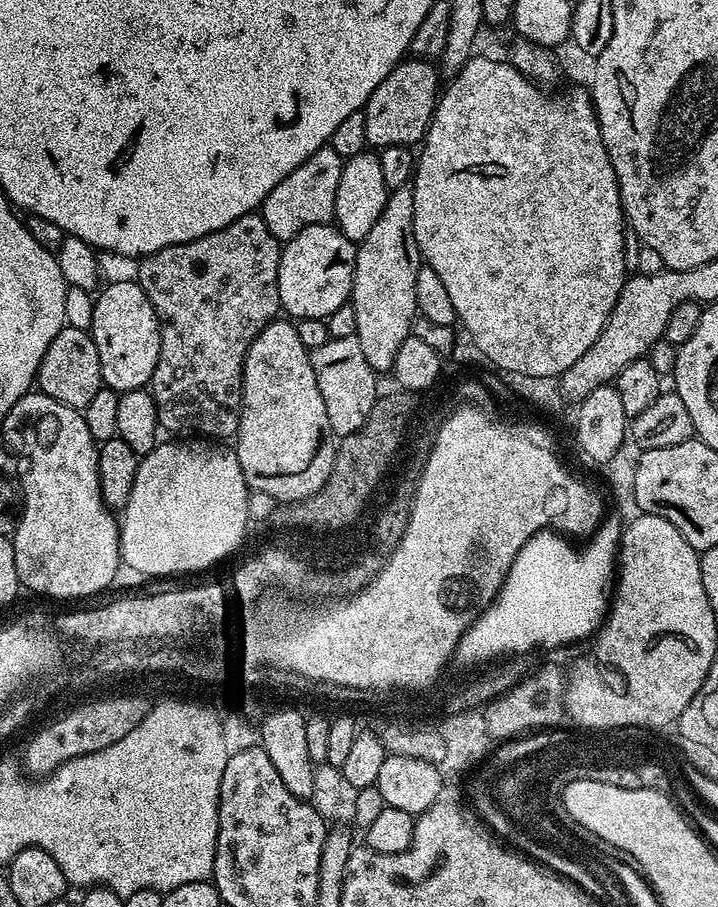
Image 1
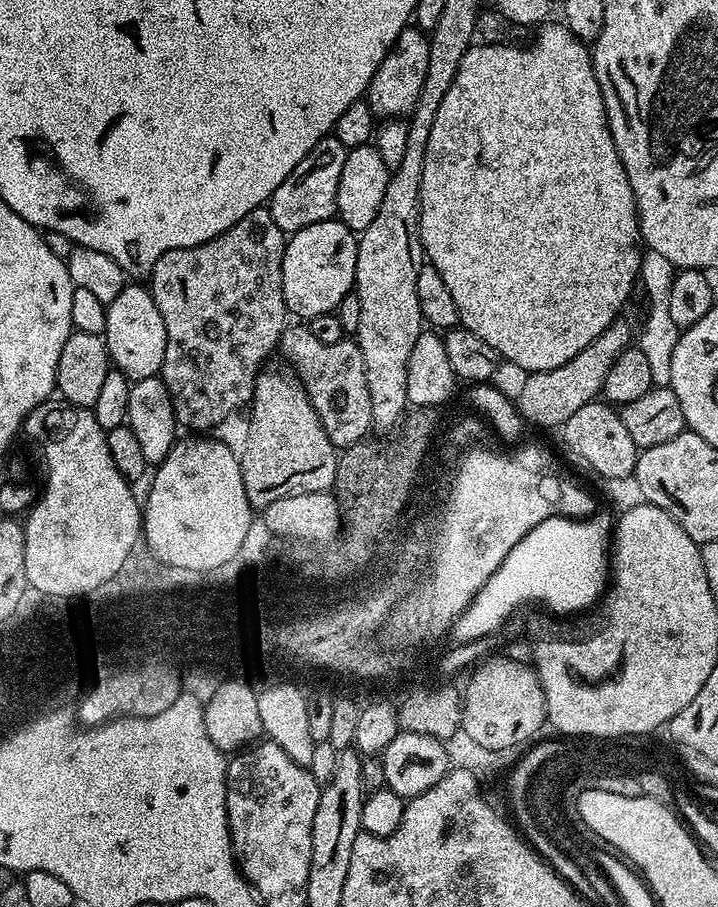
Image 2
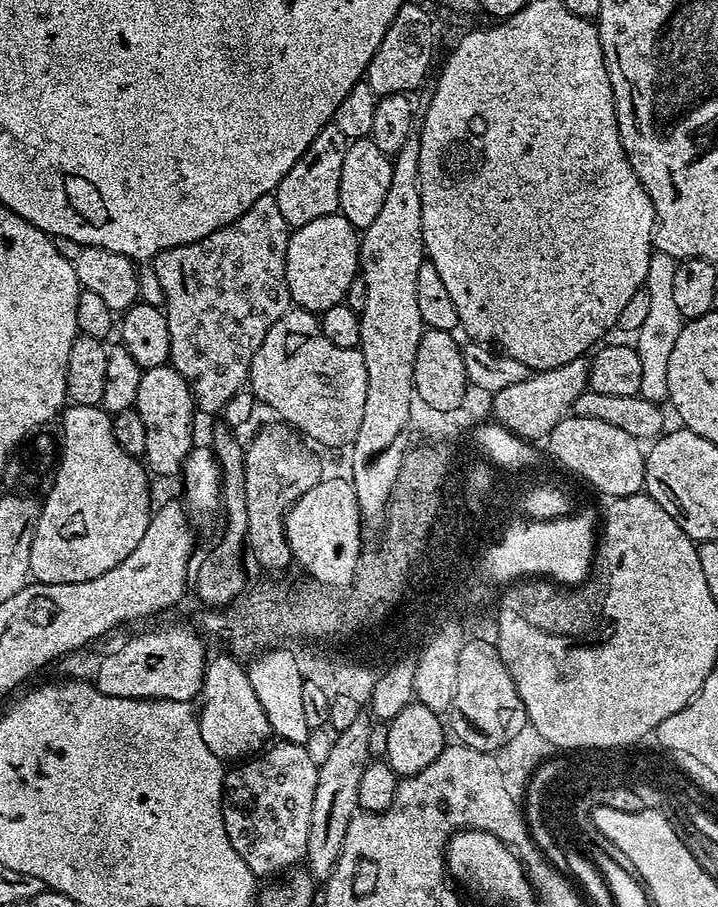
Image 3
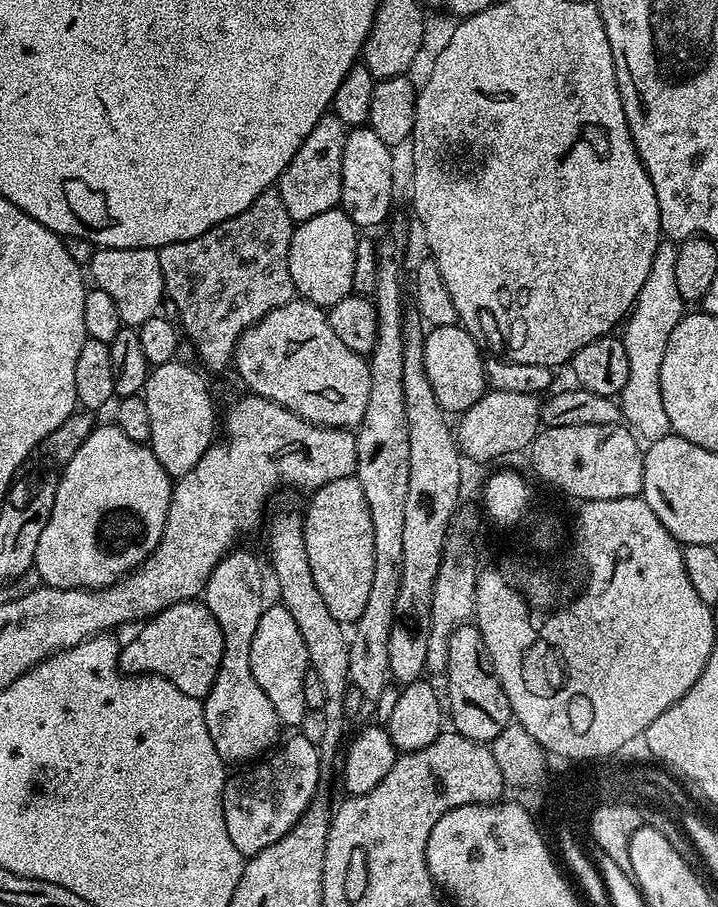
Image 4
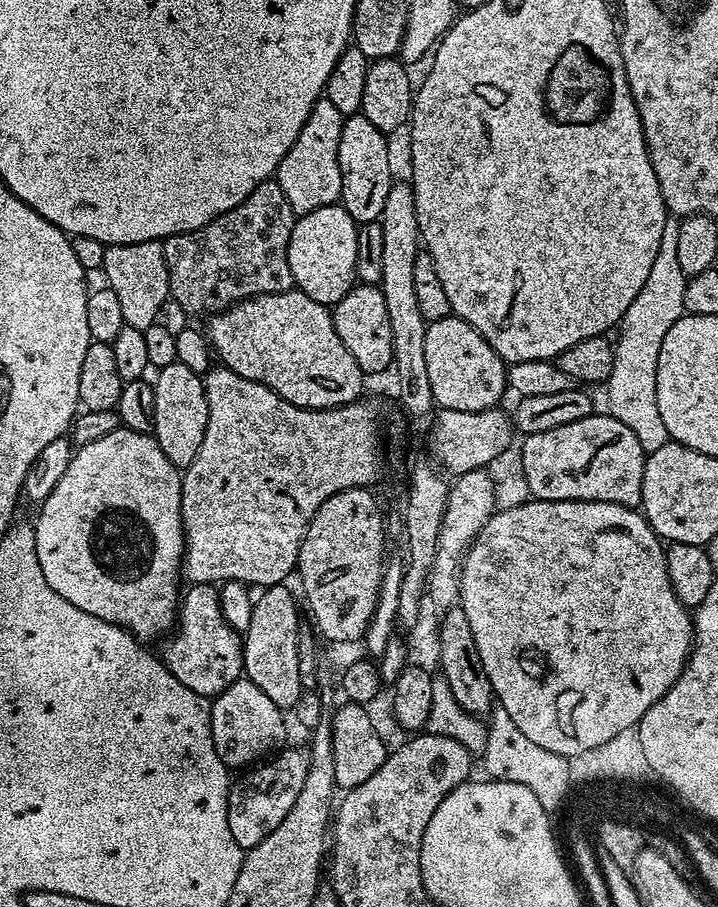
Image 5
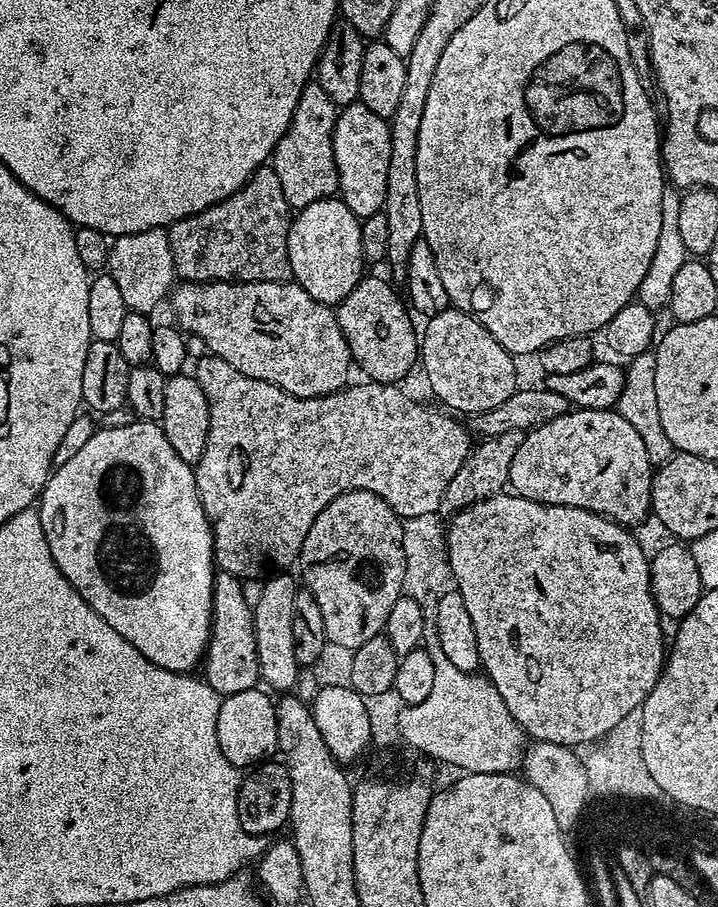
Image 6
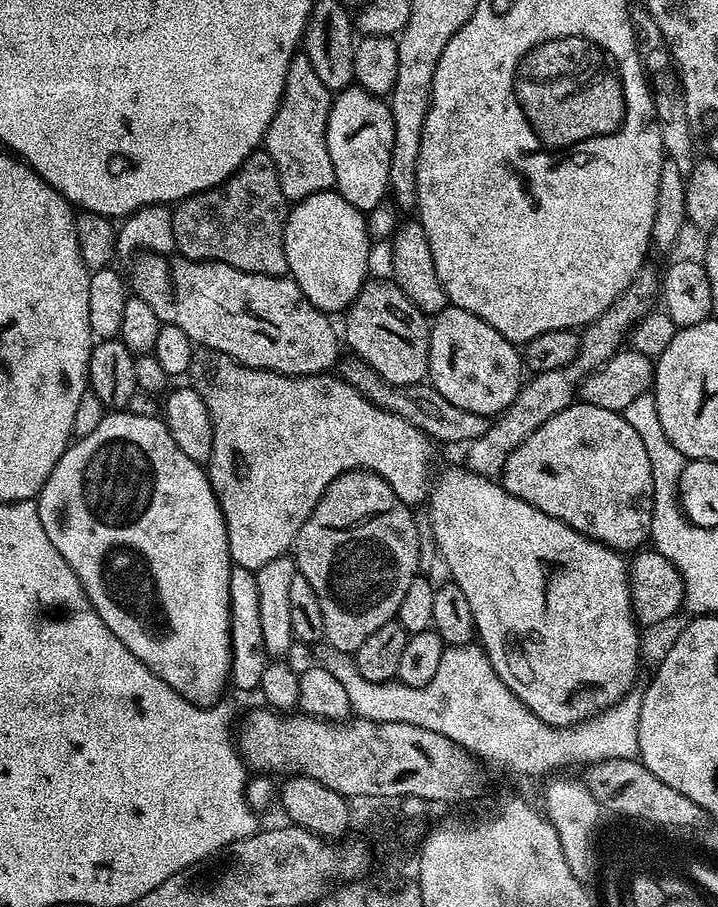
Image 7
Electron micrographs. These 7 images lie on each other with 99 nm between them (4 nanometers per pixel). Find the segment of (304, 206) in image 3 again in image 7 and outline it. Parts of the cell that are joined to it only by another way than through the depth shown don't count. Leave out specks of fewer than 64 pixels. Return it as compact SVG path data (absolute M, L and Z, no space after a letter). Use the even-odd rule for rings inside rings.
M303 54L293 56L286 70L286 86L280 105L262 141L270 158L274 158L282 194L290 202L329 191L335 185L334 162L330 162L330 150L326 142L328 115L333 99L333 93L322 86L318 74L314 74L310 58Z

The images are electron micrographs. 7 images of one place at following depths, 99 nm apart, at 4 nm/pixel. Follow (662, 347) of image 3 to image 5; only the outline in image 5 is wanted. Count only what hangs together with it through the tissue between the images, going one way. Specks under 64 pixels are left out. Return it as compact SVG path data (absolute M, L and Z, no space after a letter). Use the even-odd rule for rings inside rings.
M669 218L662 234L662 246L658 246L654 266L650 266L650 275L642 285L642 290L638 290L638 298L630 302L630 310L626 310L618 325L620 337L614 340L614 366L606 381L607 415L618 418L622 426L630 426L630 431L634 433L634 438L638 438L646 454L670 442L662 414L658 414L658 350L662 350L662 342L670 326L674 326L674 322L685 315L684 295L688 277L682 266L678 266L679 229L679 223Z

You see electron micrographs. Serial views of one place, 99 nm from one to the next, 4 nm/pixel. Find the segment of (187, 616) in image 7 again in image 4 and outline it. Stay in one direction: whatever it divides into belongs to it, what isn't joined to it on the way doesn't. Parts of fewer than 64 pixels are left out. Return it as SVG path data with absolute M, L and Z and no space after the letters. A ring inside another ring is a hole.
M108 422L101 428L96 428L76 448L76 453L68 460L68 465L60 472L58 482L58 494L54 498L54 510L50 514L50 522L46 522L46 530L42 530L42 538L38 538L38 550L36 551L36 563L34 572L41 576L43 583L49 588L86 588L95 590L97 588L109 588L111 584L121 580L129 572L135 572L149 556L155 552L158 542L164 533L166 526L166 514L170 510L170 498L172 497L173 477L162 470L162 462L152 453L148 444L134 442L134 438L126 438L122 430L115 423Z

